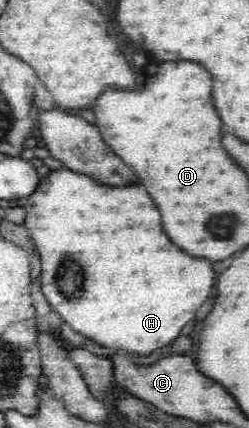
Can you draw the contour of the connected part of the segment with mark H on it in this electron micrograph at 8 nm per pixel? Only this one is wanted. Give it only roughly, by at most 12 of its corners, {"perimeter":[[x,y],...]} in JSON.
{"perimeter":[[66,166],[24,205],[49,305],[149,355],[216,285],[144,185]]}

